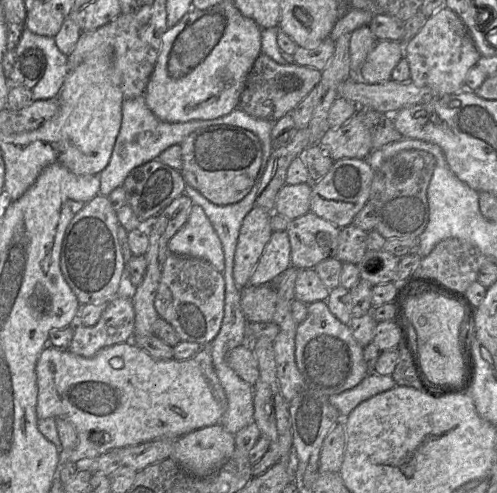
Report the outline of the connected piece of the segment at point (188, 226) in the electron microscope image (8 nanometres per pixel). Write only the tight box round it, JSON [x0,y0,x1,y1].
[167,204,224,272]

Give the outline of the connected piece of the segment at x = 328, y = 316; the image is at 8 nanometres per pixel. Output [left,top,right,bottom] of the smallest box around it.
[295,301,369,397]

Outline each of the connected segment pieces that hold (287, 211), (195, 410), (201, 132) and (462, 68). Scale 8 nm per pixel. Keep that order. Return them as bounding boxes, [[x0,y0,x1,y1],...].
[[274,182,312,221],[36,342,228,465],[180,125,262,205],[404,6,481,97]]

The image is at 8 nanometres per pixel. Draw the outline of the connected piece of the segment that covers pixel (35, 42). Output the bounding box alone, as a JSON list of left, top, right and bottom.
[17,27,68,101]

